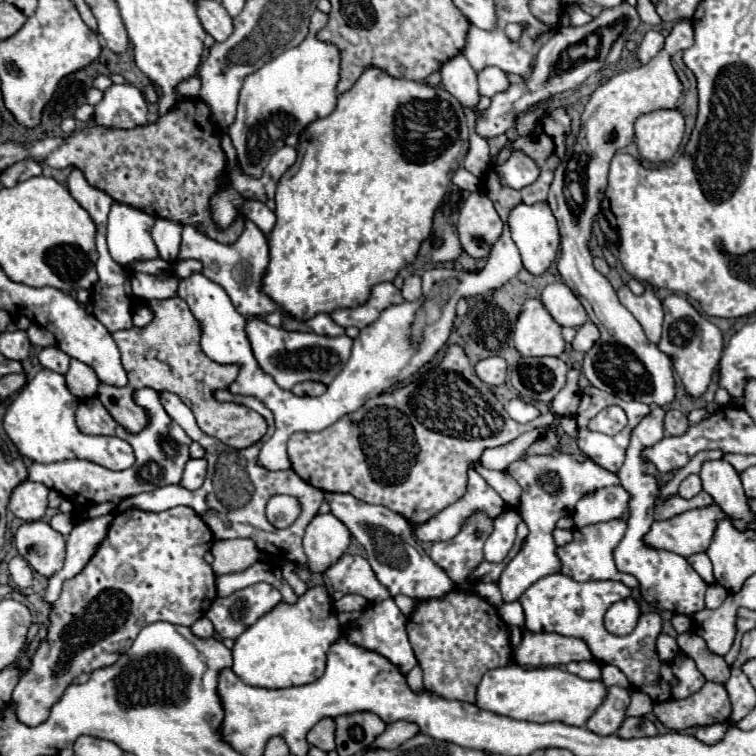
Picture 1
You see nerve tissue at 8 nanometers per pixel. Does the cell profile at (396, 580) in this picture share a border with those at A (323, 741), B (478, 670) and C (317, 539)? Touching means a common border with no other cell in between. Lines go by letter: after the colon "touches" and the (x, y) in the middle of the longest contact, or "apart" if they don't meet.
A: apart
B: touches (436, 597)
C: touches (343, 524)

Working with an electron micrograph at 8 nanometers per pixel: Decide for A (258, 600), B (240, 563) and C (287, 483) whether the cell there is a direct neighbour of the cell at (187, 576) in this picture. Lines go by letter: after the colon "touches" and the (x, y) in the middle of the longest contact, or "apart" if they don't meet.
A: touches (210, 605)
B: touches (213, 570)
C: touches (170, 509)

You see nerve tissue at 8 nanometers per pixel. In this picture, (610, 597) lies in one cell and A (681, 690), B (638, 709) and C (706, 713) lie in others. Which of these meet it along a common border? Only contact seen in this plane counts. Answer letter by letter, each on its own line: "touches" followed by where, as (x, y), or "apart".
A: touches (673, 677)
B: touches (645, 693)
C: touches (663, 701)

